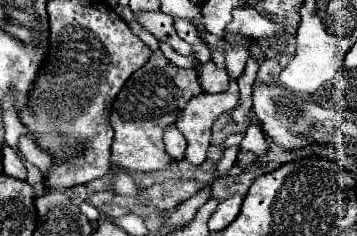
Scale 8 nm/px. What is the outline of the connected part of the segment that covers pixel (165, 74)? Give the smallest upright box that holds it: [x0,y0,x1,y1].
[110,52,202,172]

